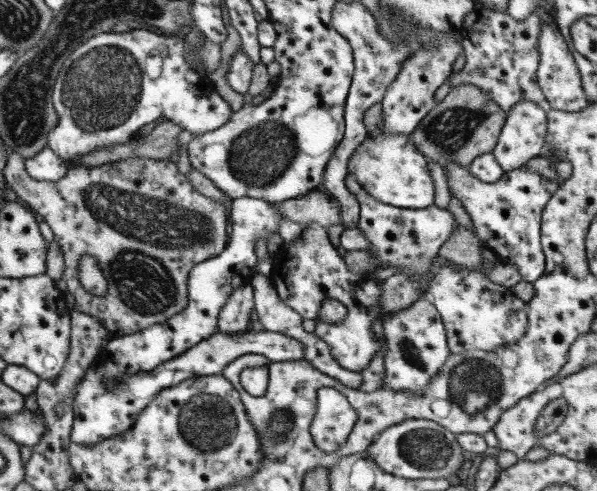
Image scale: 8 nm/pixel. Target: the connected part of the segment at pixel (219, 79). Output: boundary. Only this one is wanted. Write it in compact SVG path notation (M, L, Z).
M227 25L225 31L227 31L227 39L221 43L221 63L219 63L219 67L217 67L207 79L213 83L217 95L227 103L227 107L231 109L231 113L235 113L235 111L239 111L239 109L243 107L245 99L243 99L243 95L237 95L237 93L227 85L225 73L229 71L227 67L229 67L229 61L231 61L233 53L237 53L237 51L241 49L241 35L233 29L233 25Z

